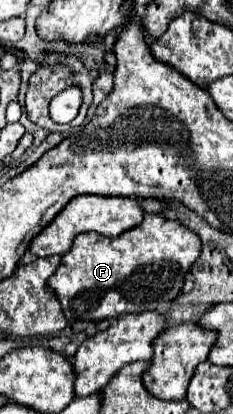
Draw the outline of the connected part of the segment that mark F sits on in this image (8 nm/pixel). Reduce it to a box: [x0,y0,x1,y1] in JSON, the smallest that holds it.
[47,214,201,322]

